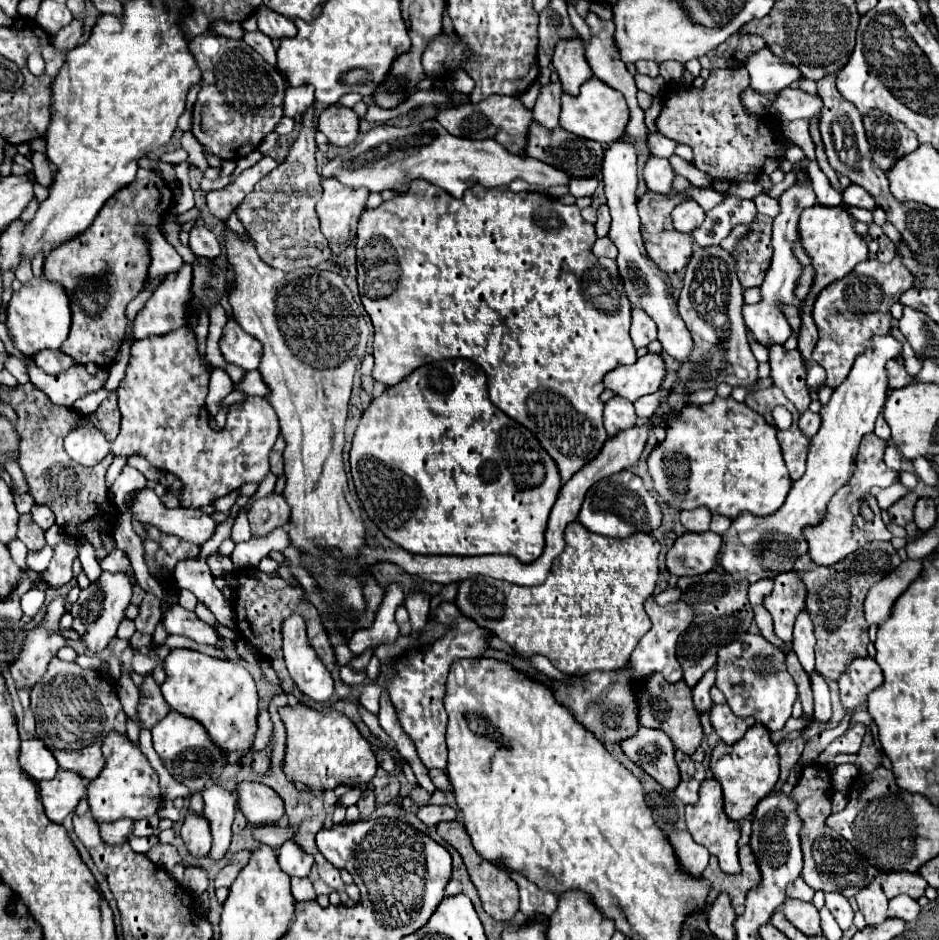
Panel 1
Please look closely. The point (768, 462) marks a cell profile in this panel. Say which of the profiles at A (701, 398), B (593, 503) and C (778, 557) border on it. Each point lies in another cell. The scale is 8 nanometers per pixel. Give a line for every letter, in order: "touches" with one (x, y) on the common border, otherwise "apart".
A: touches (704, 404)
B: touches (656, 496)
C: touches (768, 514)

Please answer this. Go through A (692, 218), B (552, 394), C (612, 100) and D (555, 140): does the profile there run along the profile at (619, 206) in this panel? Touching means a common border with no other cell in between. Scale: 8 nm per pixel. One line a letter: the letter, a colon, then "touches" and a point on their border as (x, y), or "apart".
A: apart
B: touches (622, 284)
C: touches (613, 142)
D: touches (602, 159)

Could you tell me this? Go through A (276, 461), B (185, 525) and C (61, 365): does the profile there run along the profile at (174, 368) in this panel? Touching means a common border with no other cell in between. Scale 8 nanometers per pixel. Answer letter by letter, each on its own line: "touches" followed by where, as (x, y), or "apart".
A: touches (270, 452)
B: touches (189, 507)
C: apart

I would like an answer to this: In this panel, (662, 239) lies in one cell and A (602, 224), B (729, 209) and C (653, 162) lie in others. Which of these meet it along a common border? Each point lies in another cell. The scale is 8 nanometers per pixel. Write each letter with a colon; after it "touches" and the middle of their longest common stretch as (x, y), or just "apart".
A: apart
B: touches (692, 239)
C: touches (657, 192)

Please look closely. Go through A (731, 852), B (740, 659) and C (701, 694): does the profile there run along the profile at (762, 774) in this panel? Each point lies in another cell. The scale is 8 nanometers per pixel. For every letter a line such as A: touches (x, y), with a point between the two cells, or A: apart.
A: touches (723, 801)
B: touches (764, 726)
C: apart

